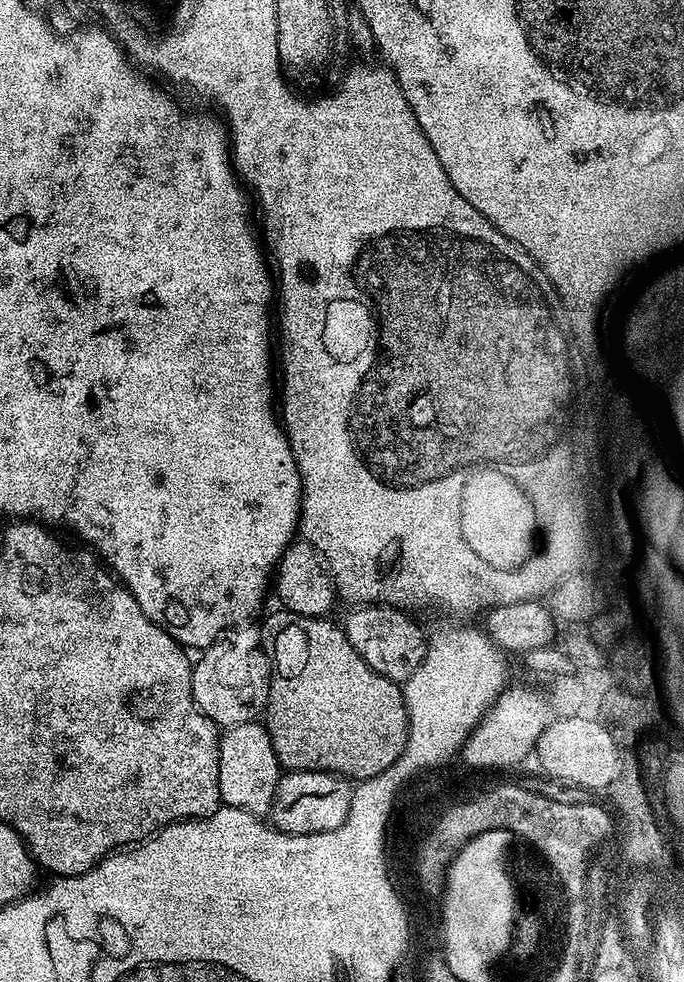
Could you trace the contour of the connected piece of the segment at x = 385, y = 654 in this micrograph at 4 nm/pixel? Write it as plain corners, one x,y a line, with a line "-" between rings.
361,605
351,609
352,611
342,622
342,627
347,635
347,640
363,658
367,665
376,673
382,674
387,680
402,684
414,672
414,668
424,654
424,634
422,626
413,621
408,630
404,630
404,636
414,632
414,646
406,646
408,640
404,640
404,652
396,652
396,630
398,624
408,624
412,618
401,609
387,605

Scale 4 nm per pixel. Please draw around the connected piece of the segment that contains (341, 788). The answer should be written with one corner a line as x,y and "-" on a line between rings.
288,772
281,775
273,794
271,827
277,832
286,832
289,836
333,832
346,822
353,791
353,785
347,779
327,772

